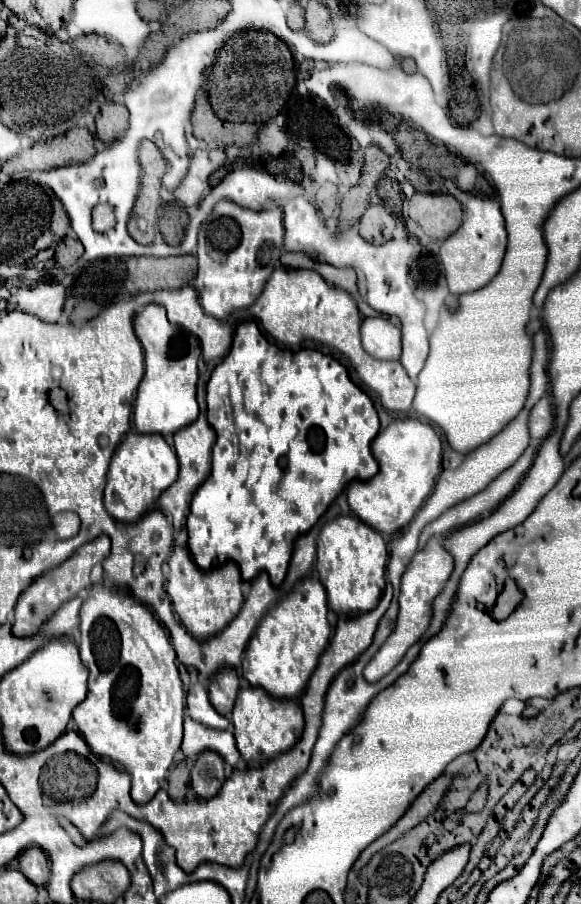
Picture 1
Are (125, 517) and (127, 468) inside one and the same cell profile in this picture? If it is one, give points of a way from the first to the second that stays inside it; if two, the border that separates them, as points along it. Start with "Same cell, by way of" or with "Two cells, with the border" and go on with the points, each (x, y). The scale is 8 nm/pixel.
Same cell, by way of (130, 514), (140, 479)

